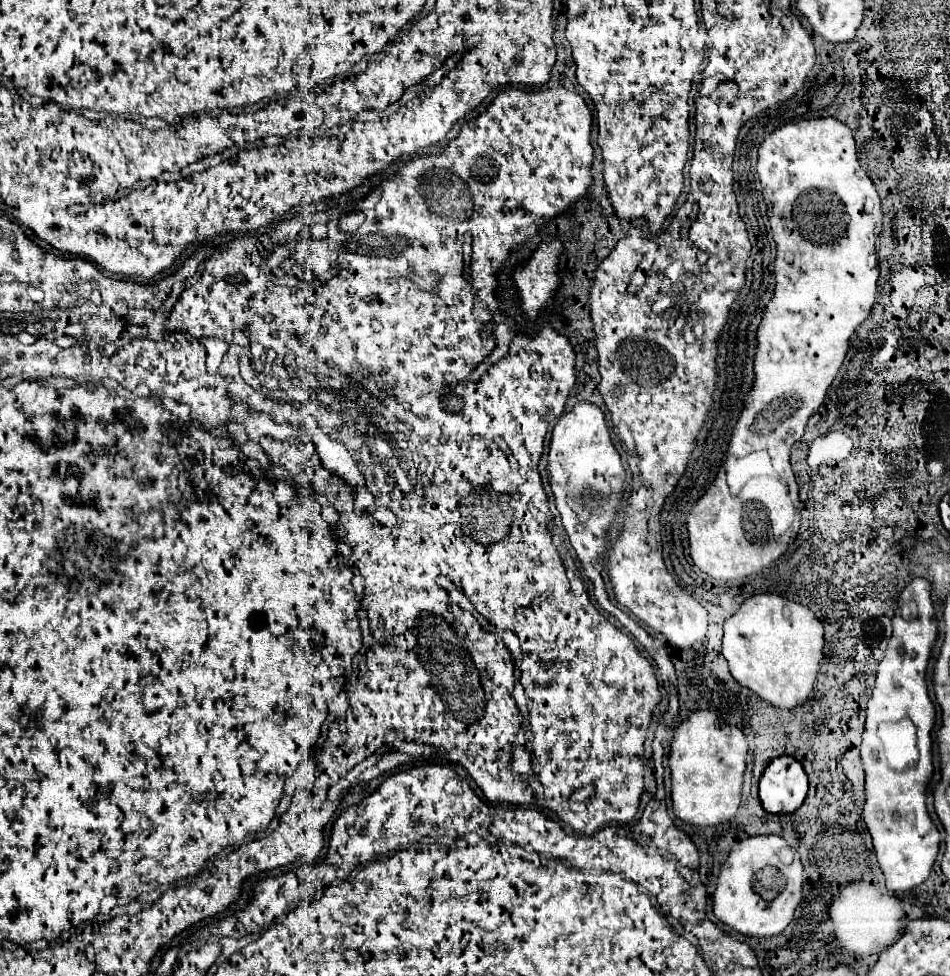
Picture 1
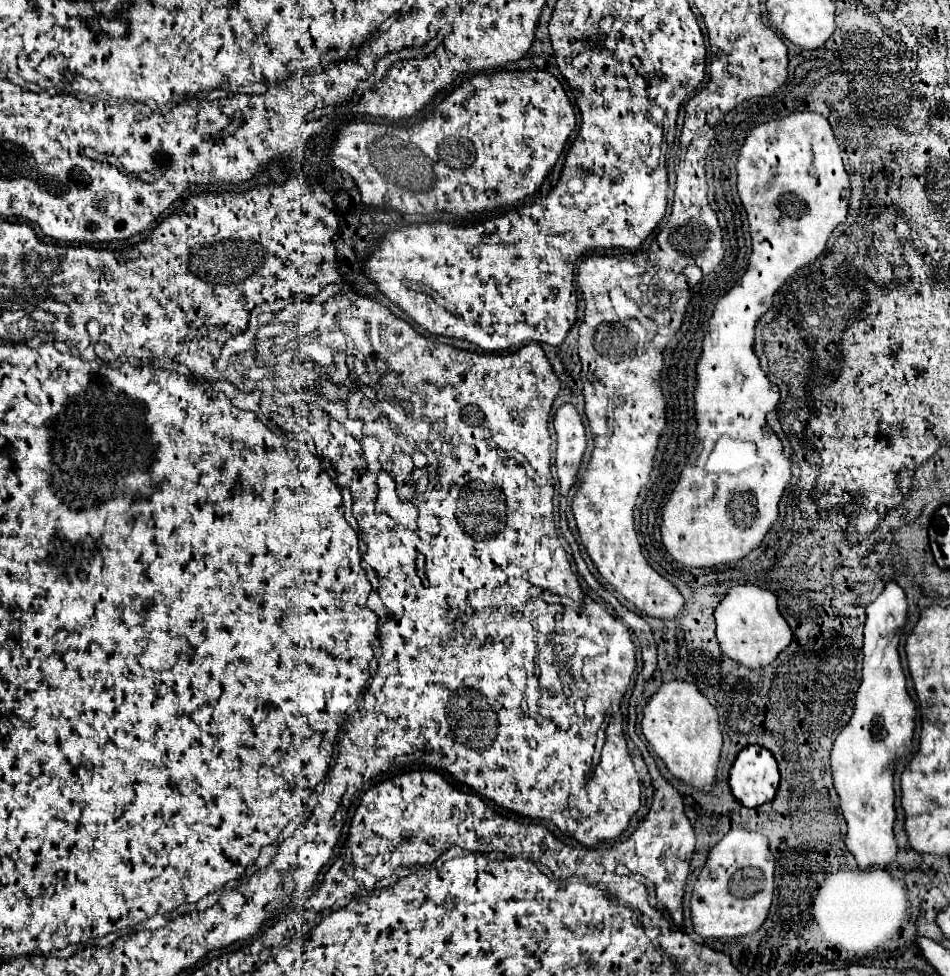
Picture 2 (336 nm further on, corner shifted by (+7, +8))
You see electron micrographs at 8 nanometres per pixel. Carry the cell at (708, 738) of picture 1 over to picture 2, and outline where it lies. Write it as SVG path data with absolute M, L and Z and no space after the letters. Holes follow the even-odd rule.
M681 680L665 682L645 704L641 730L675 778L693 788L703 788L715 782L723 736L719 730L717 710L695 684Z

